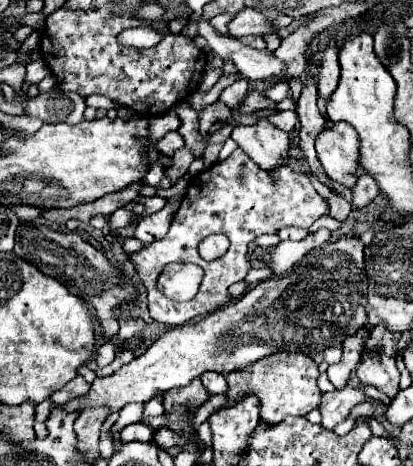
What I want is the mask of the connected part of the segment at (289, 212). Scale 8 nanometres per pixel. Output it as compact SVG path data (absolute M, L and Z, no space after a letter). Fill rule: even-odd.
M240 147L232 151L232 155L212 165L210 169L204 169L196 177L192 177L188 185L188 193L182 199L182 205L178 213L172 219L170 231L160 241L154 241L146 247L142 247L138 253L130 255L130 263L138 271L138 277L142 279L144 287L148 289L148 309L150 317L158 323L164 323L168 327L184 325L186 321L212 313L218 307L230 303L228 287L232 283L244 281L246 273L250 271L248 261L248 243L252 243L260 235L274 235L282 227L292 225L300 229L308 229L320 215L328 211L324 199L314 191L310 179L306 175L294 173L290 167L280 167L274 171L278 177L276 181L270 179L270 173L262 171ZM224 233L230 239L230 249L226 255L222 255L216 261L206 263L198 255L198 243L206 239L208 235ZM168 263L196 263L204 269L204 279L200 285L200 291L192 301L186 303L172 303L166 295L162 295L156 289L158 273Z

